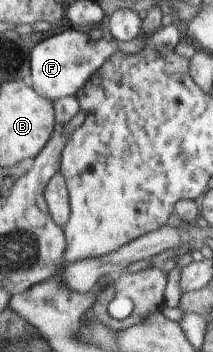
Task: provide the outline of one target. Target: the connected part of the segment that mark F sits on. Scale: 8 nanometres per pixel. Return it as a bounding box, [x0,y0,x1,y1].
[28,30,148,102]

